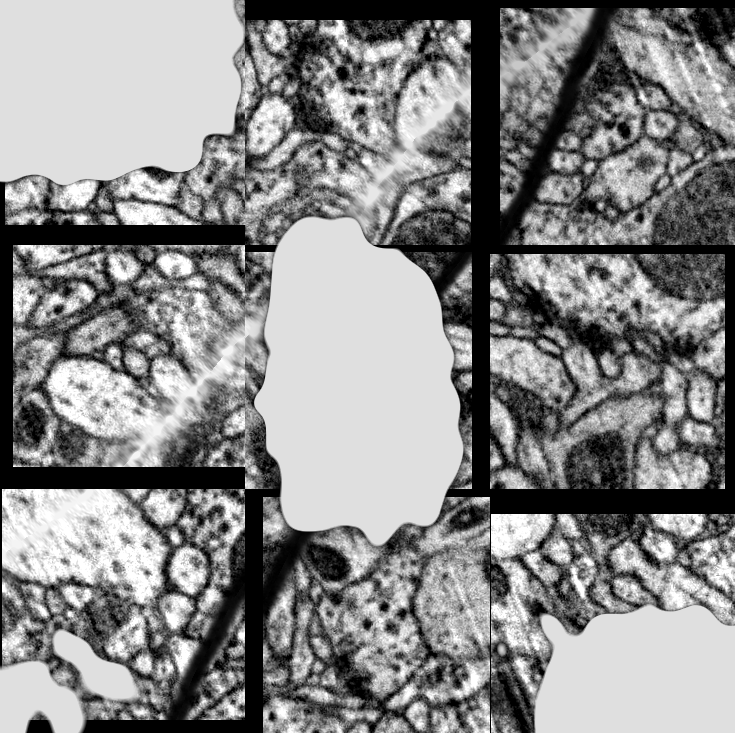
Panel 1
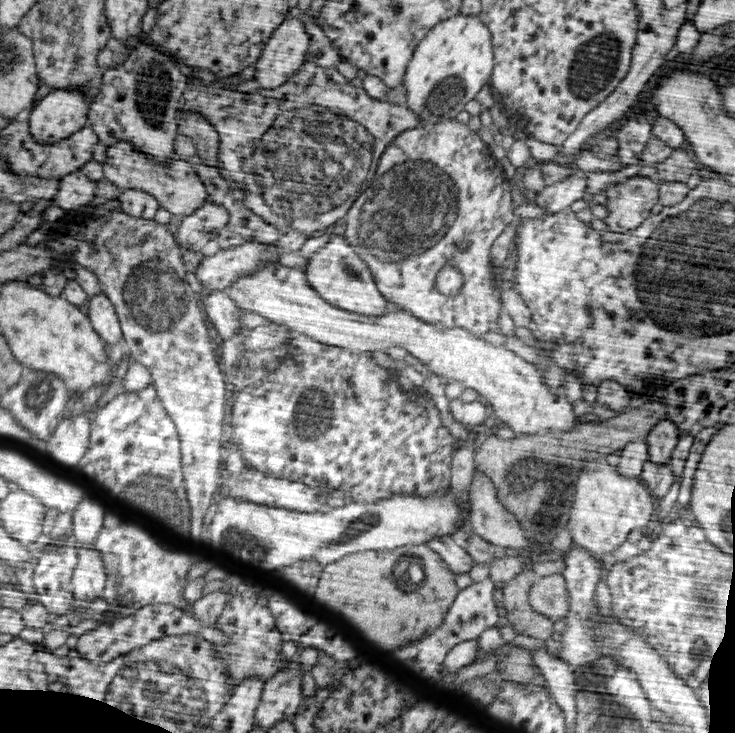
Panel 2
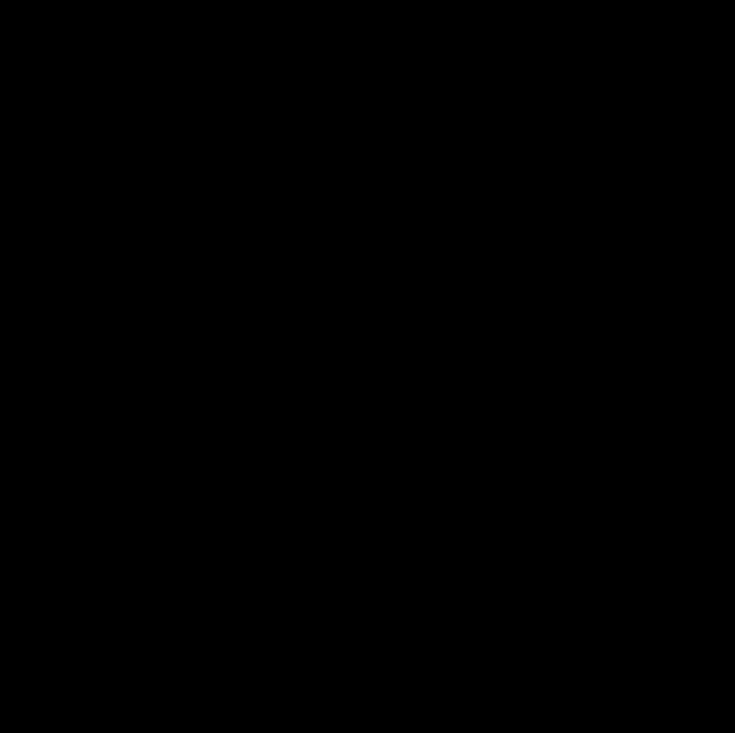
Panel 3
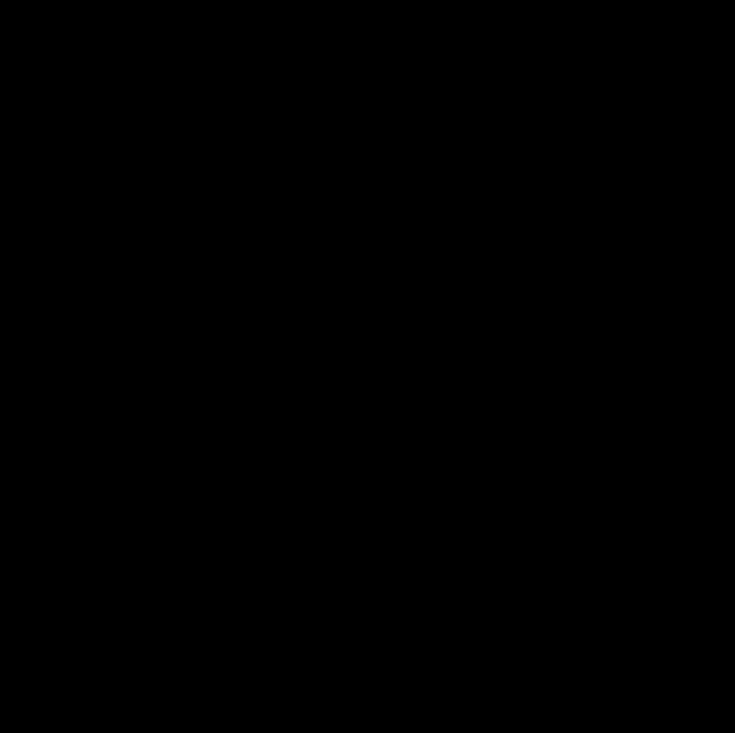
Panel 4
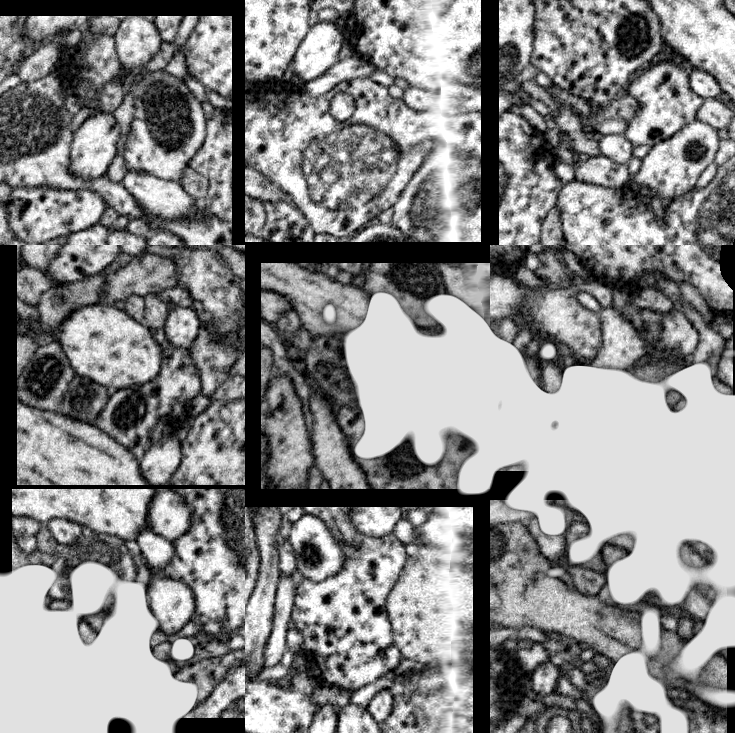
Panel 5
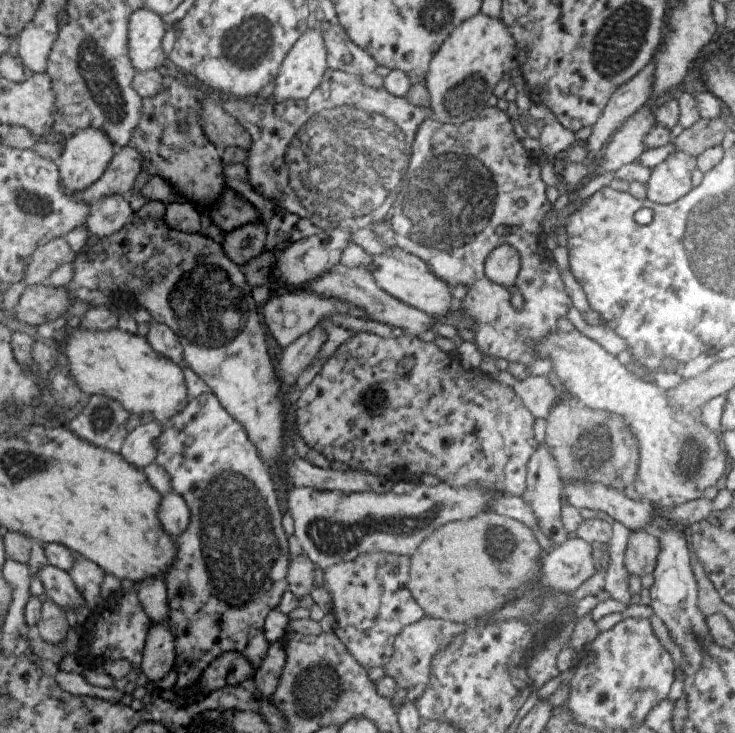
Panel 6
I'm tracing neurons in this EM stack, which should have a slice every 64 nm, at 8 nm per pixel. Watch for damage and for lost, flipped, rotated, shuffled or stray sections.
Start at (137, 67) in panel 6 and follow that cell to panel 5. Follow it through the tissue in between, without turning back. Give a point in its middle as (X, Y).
(137, 40)

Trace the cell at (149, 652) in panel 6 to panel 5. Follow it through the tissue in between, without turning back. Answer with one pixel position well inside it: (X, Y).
(172, 605)

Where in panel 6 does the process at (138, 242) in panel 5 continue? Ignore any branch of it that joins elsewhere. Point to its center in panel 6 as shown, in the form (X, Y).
(108, 217)

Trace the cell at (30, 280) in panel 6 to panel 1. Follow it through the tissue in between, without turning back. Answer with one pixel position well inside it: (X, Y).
(18, 301)

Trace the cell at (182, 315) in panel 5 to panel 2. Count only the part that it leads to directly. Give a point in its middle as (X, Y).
(102, 313)

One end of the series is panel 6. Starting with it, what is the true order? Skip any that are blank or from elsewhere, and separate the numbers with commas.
6, 2, 1, 5

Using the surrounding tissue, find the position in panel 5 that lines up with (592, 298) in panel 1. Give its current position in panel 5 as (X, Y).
(635, 260)

